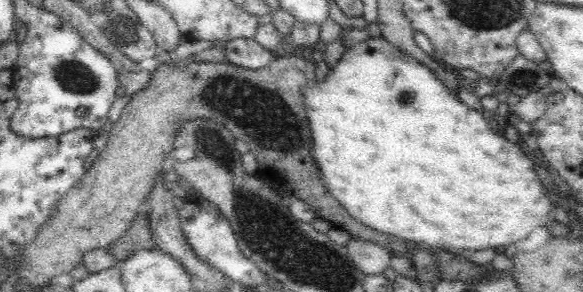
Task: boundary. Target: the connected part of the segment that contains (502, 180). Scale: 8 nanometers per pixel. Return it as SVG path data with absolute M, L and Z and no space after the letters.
M369 37L367 40L352 44L338 61L335 68L323 82L315 82L313 88L303 89L307 119L313 134L313 155L320 177L327 190L335 197L335 201L347 210L355 221L364 224L380 233L390 234L411 243L423 243L432 248L455 253L461 250L466 254L477 250L492 248L496 250L501 246L513 245L516 251L531 253L533 250L545 245L551 238L547 225L553 222L552 202L546 187L539 180L537 165L528 152L521 150L517 143L511 143L507 133L495 131L484 118L482 110L477 111L467 107L453 93L451 89L437 78L423 63L410 57L407 53L394 47L382 37Z

